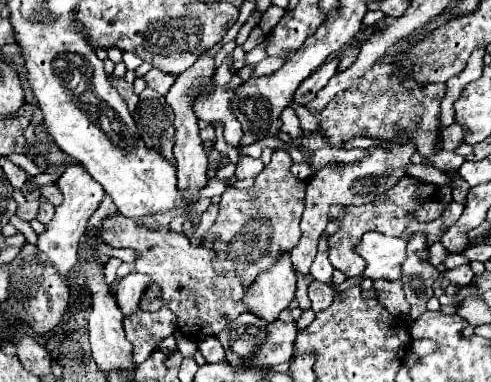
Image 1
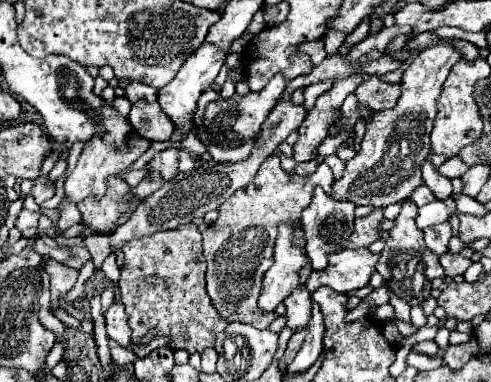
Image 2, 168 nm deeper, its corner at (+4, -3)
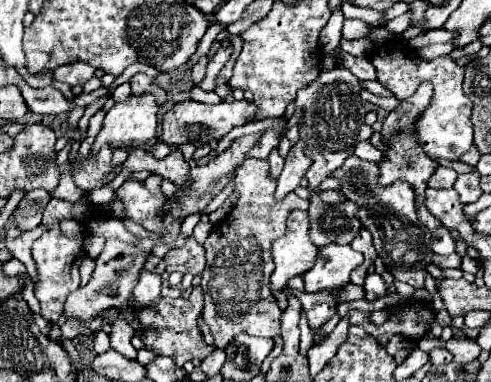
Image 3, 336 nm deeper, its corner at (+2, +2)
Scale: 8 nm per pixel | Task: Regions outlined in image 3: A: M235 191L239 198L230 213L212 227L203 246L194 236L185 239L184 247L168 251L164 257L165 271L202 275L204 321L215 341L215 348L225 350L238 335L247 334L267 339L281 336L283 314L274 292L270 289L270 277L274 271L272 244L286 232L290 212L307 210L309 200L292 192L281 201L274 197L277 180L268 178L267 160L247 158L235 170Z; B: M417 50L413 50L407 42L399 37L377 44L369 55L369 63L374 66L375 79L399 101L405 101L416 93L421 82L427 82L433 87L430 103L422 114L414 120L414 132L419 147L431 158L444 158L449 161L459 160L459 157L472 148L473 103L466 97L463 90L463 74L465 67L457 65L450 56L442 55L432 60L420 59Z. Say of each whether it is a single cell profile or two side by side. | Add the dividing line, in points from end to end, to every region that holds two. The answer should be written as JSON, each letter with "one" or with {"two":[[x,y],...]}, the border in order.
{"A":{"two":[[203,245],[205,262],[201,274]]},"B":"one"}

